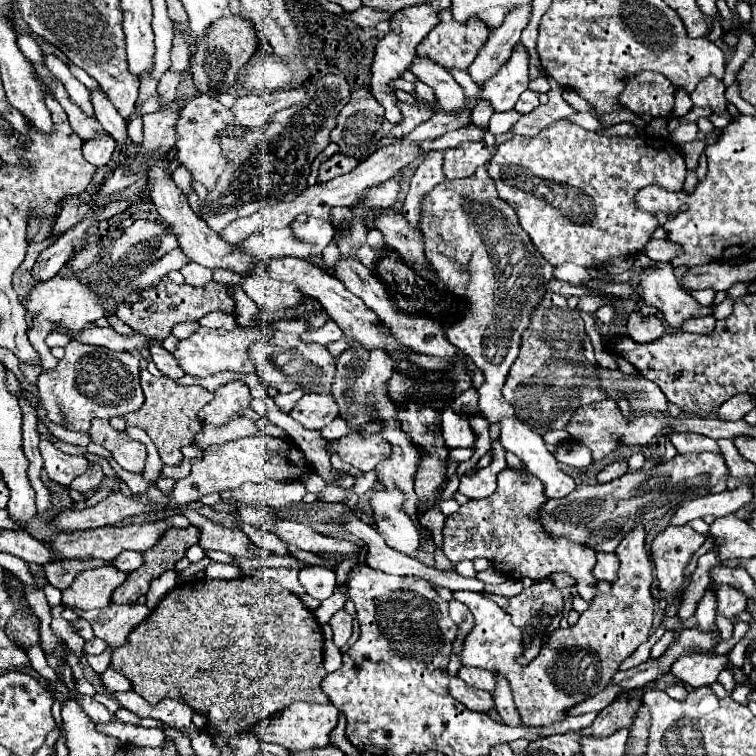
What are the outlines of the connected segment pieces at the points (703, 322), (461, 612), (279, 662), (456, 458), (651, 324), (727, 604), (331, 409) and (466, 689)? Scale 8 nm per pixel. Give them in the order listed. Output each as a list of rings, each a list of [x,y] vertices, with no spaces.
[[[701,316],[701,318],[691,318],[683,322],[681,330],[685,332],[695,332],[695,334],[709,334],[715,328],[715,318],[713,316]]]
[[[451,600],[451,602],[449,602],[449,614],[451,614],[453,622],[459,624],[459,638],[457,638],[457,642],[455,642],[455,654],[459,654],[459,646],[461,646],[461,642],[463,642],[463,634],[467,634],[467,630],[471,630],[473,614],[471,614],[471,610],[469,610],[465,604],[461,604],[461,602],[457,602],[457,600]]]
[[[249,576],[249,578],[235,578],[235,580],[193,580],[189,584],[181,584],[177,588],[173,588],[161,602],[159,606],[131,632],[129,640],[125,646],[117,648],[111,654],[111,662],[115,668],[119,668],[133,684],[133,690],[143,696],[149,704],[159,704],[163,698],[173,698],[179,700],[187,706],[191,706],[197,714],[201,714],[205,718],[205,732],[211,736],[213,746],[217,746],[221,752],[229,752],[233,754],[233,748],[229,748],[229,740],[235,734],[241,732],[255,732],[255,726],[259,726],[263,720],[275,716],[279,710],[291,706],[293,702],[309,702],[309,704],[323,704],[329,706],[331,700],[327,698],[327,694],[321,690],[321,682],[327,674],[327,670],[323,668],[323,634],[321,634],[321,626],[315,618],[315,614],[311,610],[307,610],[307,606],[301,602],[299,596],[295,596],[291,590],[287,590],[285,586],[277,584],[275,580],[261,580],[257,576]]]
[[[455,448],[455,450],[449,450],[447,464],[453,464],[453,462],[463,462],[463,460],[469,460],[471,456],[473,456],[473,450],[471,450],[471,448]]]
[[[631,312],[627,320],[627,334],[643,344],[643,342],[653,342],[665,334],[665,326],[657,316],[641,316],[639,312]]]
[[[719,586],[719,606],[717,612],[731,620],[731,624],[737,624],[737,614],[747,610],[747,598],[739,594],[733,586]]]
[[[307,392],[289,412],[289,416],[297,420],[303,428],[321,430],[339,416],[339,406],[335,404],[335,398],[331,394]]]
[[[455,676],[449,678],[449,684],[451,684],[451,696],[455,700],[463,702],[469,710],[495,712],[495,702],[493,702],[493,694],[491,692],[467,686],[461,678],[455,678]]]

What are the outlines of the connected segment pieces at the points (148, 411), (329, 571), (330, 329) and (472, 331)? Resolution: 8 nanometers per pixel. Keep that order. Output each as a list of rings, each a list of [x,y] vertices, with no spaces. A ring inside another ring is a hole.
[[[141,370],[141,388],[145,394],[145,404],[141,410],[133,414],[125,414],[127,426],[137,426],[149,434],[149,438],[155,442],[159,456],[163,464],[167,466],[179,466],[183,456],[181,448],[187,444],[193,444],[195,432],[201,428],[201,422],[197,420],[197,412],[213,400],[213,392],[201,388],[201,386],[179,386],[171,378],[155,378],[149,374],[149,370]]]
[[[313,566],[299,572],[299,582],[309,596],[317,600],[327,600],[335,590],[335,568]]]
[[[327,322],[327,326],[319,328],[319,332],[315,332],[315,334],[301,334],[301,338],[305,342],[317,342],[317,344],[323,344],[323,346],[339,340],[341,336],[343,336],[343,330],[339,328],[337,322]]]
[[[485,168],[475,170],[473,176],[463,180],[445,180],[443,184],[435,186],[431,194],[423,200],[423,222],[421,232],[425,236],[425,254],[427,260],[433,264],[439,280],[445,284],[445,288],[459,298],[459,320],[451,324],[447,330],[447,338],[451,344],[455,344],[467,358],[475,362],[475,366],[485,374],[485,384],[477,390],[479,392],[479,412],[489,422],[501,422],[501,444],[517,454],[525,468],[537,476],[545,486],[547,498],[565,498],[569,492],[575,490],[575,480],[565,474],[555,460],[555,456],[547,450],[545,440],[541,434],[519,422],[515,412],[511,410],[511,404],[503,398],[501,388],[509,374],[511,364],[515,362],[519,348],[521,348],[521,336],[531,326],[531,314],[535,312],[537,304],[547,294],[547,284],[555,280],[553,266],[539,254],[539,250],[533,246],[529,234],[521,228],[517,212],[507,206],[505,200],[499,198],[495,190],[493,178],[487,174]]]

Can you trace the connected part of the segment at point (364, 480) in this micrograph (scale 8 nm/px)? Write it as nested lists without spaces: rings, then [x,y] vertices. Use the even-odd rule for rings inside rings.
[[[371,470],[371,472],[365,472],[363,476],[359,476],[357,478],[357,482],[355,482],[355,486],[351,488],[351,490],[355,490],[355,494],[365,494],[365,492],[369,492],[375,484],[377,484],[377,470]]]

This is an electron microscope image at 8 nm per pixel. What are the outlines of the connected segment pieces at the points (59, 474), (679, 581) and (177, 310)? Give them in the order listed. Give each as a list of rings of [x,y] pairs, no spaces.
[[[49,440],[39,442],[39,452],[43,456],[43,468],[47,470],[47,476],[65,486],[91,468],[91,462],[85,456],[65,454]]]
[[[669,526],[661,534],[655,536],[651,542],[651,560],[655,564],[655,574],[659,580],[659,590],[663,590],[669,596],[683,596],[687,586],[691,584],[691,574],[685,574],[685,568],[691,560],[691,556],[705,544],[705,534],[695,532],[691,526]]]
[[[163,278],[157,286],[131,294],[123,304],[119,304],[117,316],[123,324],[131,326],[135,332],[139,332],[151,340],[155,338],[155,340],[163,342],[171,334],[175,324],[189,322],[189,320],[201,320],[205,314],[209,314],[213,310],[223,310],[223,312],[235,314],[235,302],[225,286],[221,286],[217,282],[209,282],[205,288],[195,288],[189,284],[177,286],[171,280]]]

